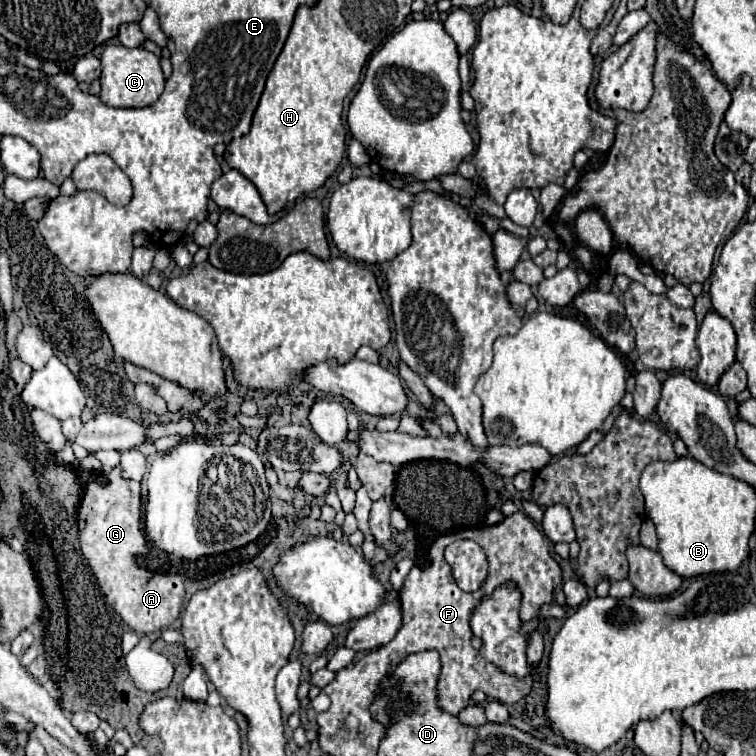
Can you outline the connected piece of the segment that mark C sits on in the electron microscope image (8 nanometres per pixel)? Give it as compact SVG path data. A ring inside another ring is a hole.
M110 44L104 48L100 58L102 74L100 74L100 100L114 108L144 108L158 100L164 90L164 76L160 68L160 60L148 52L146 48L126 48L122 44Z

